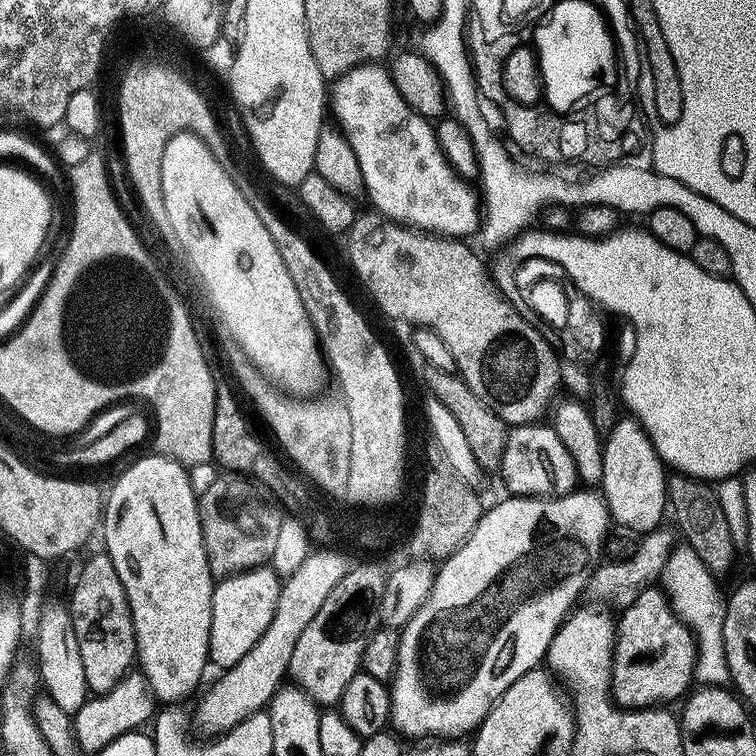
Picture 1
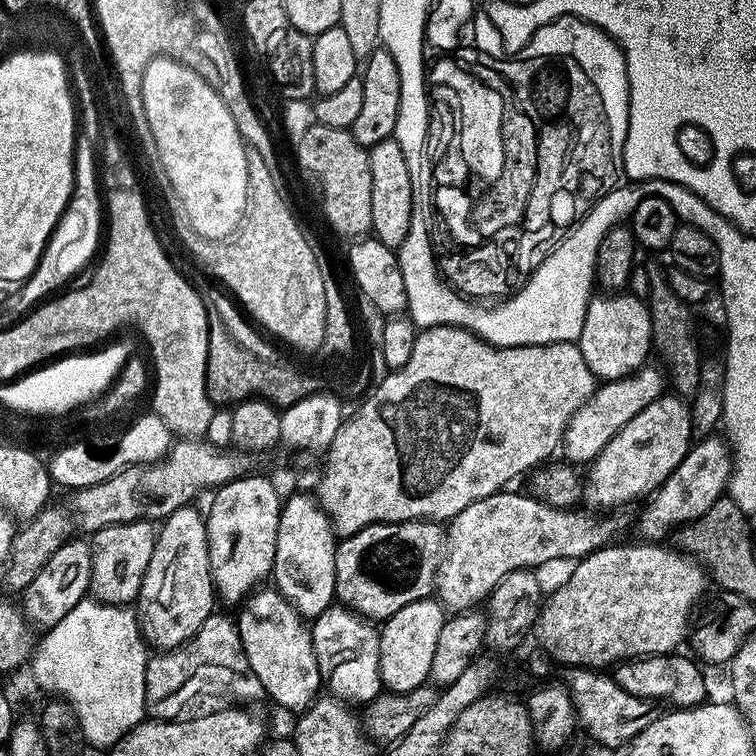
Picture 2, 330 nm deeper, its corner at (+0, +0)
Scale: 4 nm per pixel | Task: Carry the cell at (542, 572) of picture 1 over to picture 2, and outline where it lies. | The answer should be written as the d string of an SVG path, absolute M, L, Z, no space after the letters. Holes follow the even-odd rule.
M675 394L660 396L650 402L650 406L642 410L642 414L634 414L634 418L630 418L630 422L626 422L626 426L618 430L618 434L614 434L609 444L591 461L587 469L588 480L586 476L586 483L583 485L583 499L589 500L593 509L600 508L596 510L620 510L625 507L623 504L628 504L631 500L643 501L651 497L656 489L666 482L666 478L670 478L670 474L678 466L678 462L682 462L693 443L689 405Z

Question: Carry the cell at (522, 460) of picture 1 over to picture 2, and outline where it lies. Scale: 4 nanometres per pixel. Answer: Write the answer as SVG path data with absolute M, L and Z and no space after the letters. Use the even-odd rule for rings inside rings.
M643 366L631 372L629 376L623 376L617 380L609 380L601 383L593 392L591 398L579 408L564 431L562 452L565 452L569 461L577 465L587 465L595 460L596 456L607 444L634 418L634 414L642 414L650 402L654 402L666 392L666 376L656 368Z

